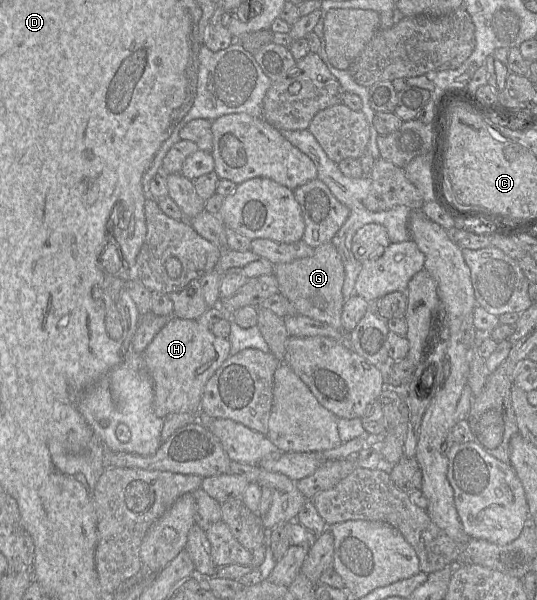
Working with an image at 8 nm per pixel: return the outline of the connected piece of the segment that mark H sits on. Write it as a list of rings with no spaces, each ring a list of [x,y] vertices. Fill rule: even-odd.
[[[170,316],[170,320],[141,353],[153,381],[154,413],[160,418],[165,418],[172,413],[199,413],[205,384],[230,356],[230,349],[231,345],[228,338],[215,336],[209,328],[200,325],[195,319],[181,319]]]

